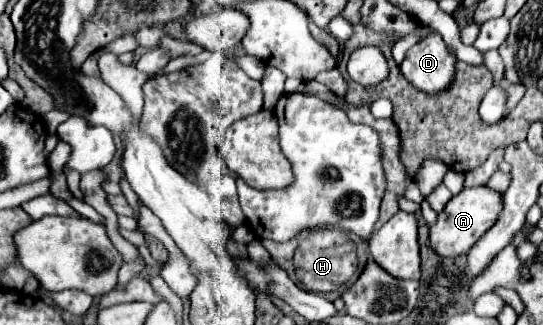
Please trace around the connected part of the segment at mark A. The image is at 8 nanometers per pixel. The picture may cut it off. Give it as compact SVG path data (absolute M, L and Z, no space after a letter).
M476 186L476 188L464 188L460 194L456 194L446 208L438 214L436 224L430 226L430 244L440 256L460 256L494 226L498 220L498 214L502 212L502 194L488 188L488 186Z

